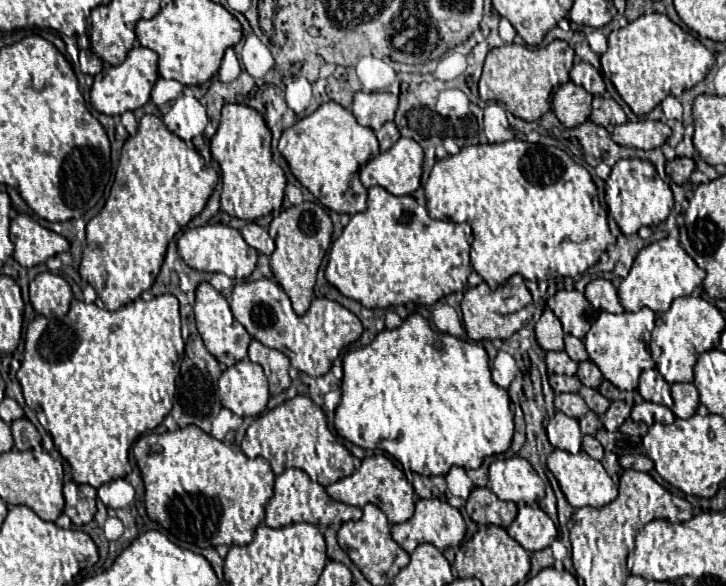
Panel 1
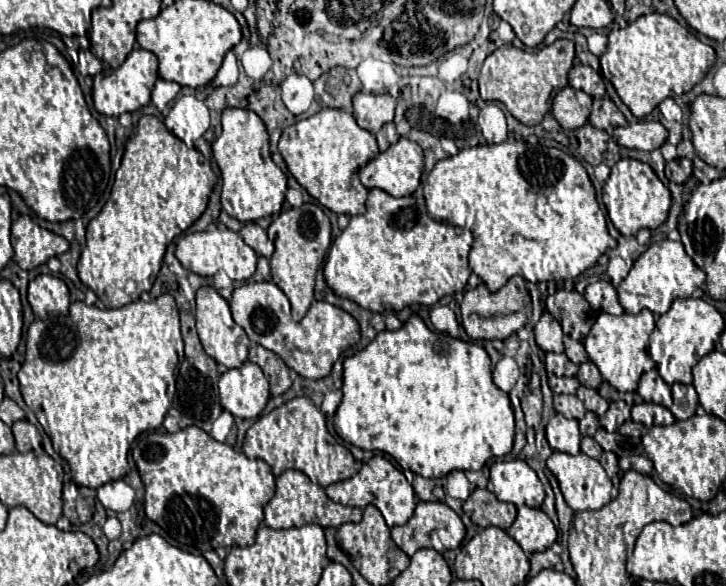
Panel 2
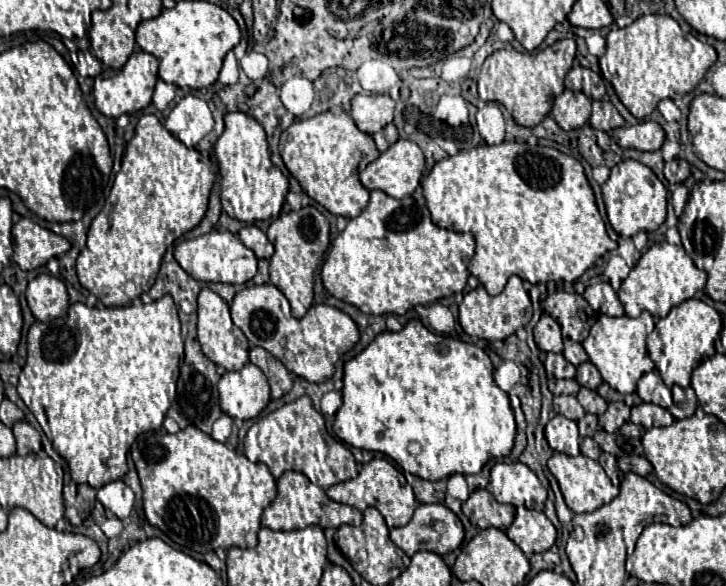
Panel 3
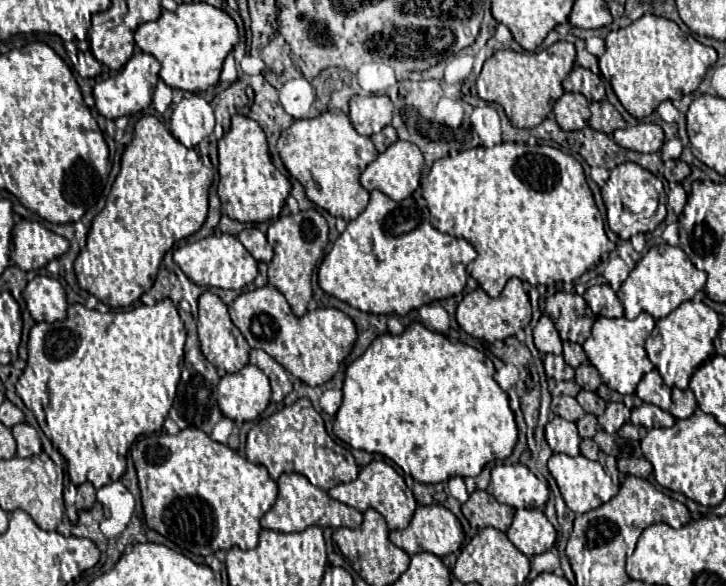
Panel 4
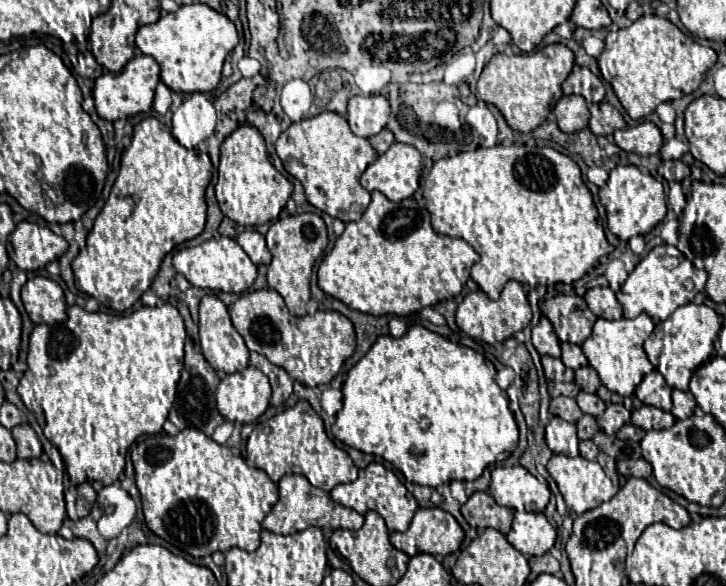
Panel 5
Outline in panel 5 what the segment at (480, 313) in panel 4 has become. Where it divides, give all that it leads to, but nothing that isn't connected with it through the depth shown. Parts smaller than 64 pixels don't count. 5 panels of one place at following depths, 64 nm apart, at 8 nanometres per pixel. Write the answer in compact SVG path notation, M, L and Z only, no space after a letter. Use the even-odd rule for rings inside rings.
M510 280L504 286L504 290L502 290L498 300L490 300L482 290L476 290L476 292L470 292L468 296L464 296L464 300L460 302L460 306L456 310L458 328L464 330L474 340L482 340L482 342L488 342L488 344L504 342L514 332L518 332L524 326L528 326L530 318L532 318L532 312L530 312L528 298L526 298L520 282L516 282L516 280Z

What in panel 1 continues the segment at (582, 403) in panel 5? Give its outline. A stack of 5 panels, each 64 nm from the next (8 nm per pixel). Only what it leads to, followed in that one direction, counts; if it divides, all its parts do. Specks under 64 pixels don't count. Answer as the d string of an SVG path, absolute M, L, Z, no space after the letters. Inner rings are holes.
M582 386L582 388L578 390L578 394L586 400L588 408L590 408L592 412L596 412L598 416L602 416L602 414L608 410L608 406L610 406L610 402L608 402L608 400L606 400L598 390L594 390L594 388Z

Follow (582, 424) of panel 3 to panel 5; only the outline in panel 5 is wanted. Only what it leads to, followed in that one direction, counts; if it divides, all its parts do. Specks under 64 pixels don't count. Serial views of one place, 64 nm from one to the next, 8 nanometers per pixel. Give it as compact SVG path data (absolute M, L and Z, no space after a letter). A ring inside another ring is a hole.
M584 414L584 416L576 422L576 428L578 428L578 438L580 438L580 440L588 440L588 438L592 438L592 436L598 432L596 418L594 418L594 416L588 416L588 414Z

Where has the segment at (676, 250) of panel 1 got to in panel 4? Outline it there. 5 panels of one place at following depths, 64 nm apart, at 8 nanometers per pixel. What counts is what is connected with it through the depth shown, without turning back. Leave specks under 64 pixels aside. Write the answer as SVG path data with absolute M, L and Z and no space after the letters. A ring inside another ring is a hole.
M660 244L652 246L646 256L634 266L626 282L620 286L618 298L624 306L626 318L636 318L640 312L648 312L650 316L654 316L654 320L660 320L668 316L674 308L678 308L682 302L692 300L694 294L704 288L704 284L706 272L698 270L680 246Z

